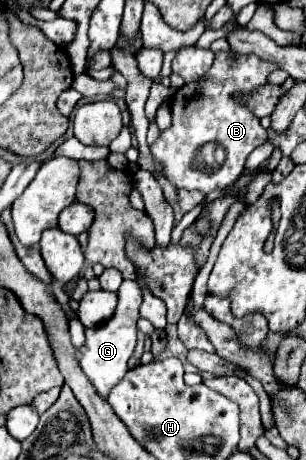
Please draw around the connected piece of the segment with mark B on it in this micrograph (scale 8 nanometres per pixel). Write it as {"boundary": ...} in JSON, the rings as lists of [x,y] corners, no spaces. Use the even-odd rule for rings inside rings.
{"boundary":[[[216,53],[214,65],[197,82],[184,85],[170,99],[172,125],[158,135],[150,145],[152,155],[162,161],[164,175],[178,189],[198,189],[210,193],[214,189],[228,187],[234,183],[246,163],[246,157],[262,143],[268,141],[266,129],[258,117],[246,107],[242,97],[252,95],[258,87],[268,83],[268,75],[278,65],[264,61],[256,55],[240,53]],[[216,151],[226,151],[226,159],[220,167]]]}

